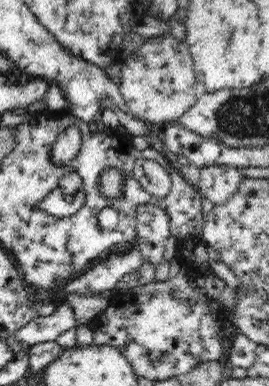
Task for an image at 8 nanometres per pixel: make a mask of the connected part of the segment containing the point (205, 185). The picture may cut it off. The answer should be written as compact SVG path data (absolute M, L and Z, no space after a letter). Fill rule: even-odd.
M211 165L200 168L199 194L211 201L214 207L223 205L235 195L239 183L246 179L239 169L229 165Z

